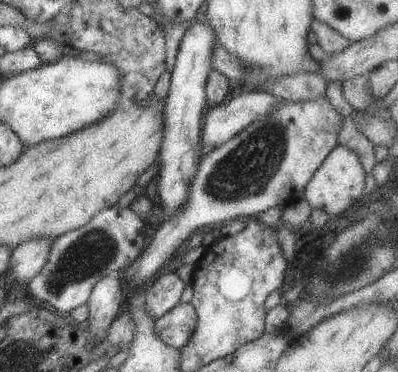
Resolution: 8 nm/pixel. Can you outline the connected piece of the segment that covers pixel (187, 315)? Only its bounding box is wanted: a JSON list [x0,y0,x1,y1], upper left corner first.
[153,302,196,349]

